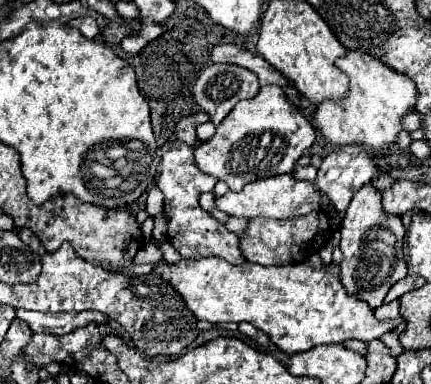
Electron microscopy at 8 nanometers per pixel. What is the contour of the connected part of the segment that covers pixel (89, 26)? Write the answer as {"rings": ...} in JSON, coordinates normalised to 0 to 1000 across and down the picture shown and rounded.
{"rings":[[[188,42],[179,52],[165,52],[160,63],[174,68],[174,73],[183,73],[197,99],[220,99],[230,89],[230,68],[225,68],[225,57],[220,57],[216,42]]]}

